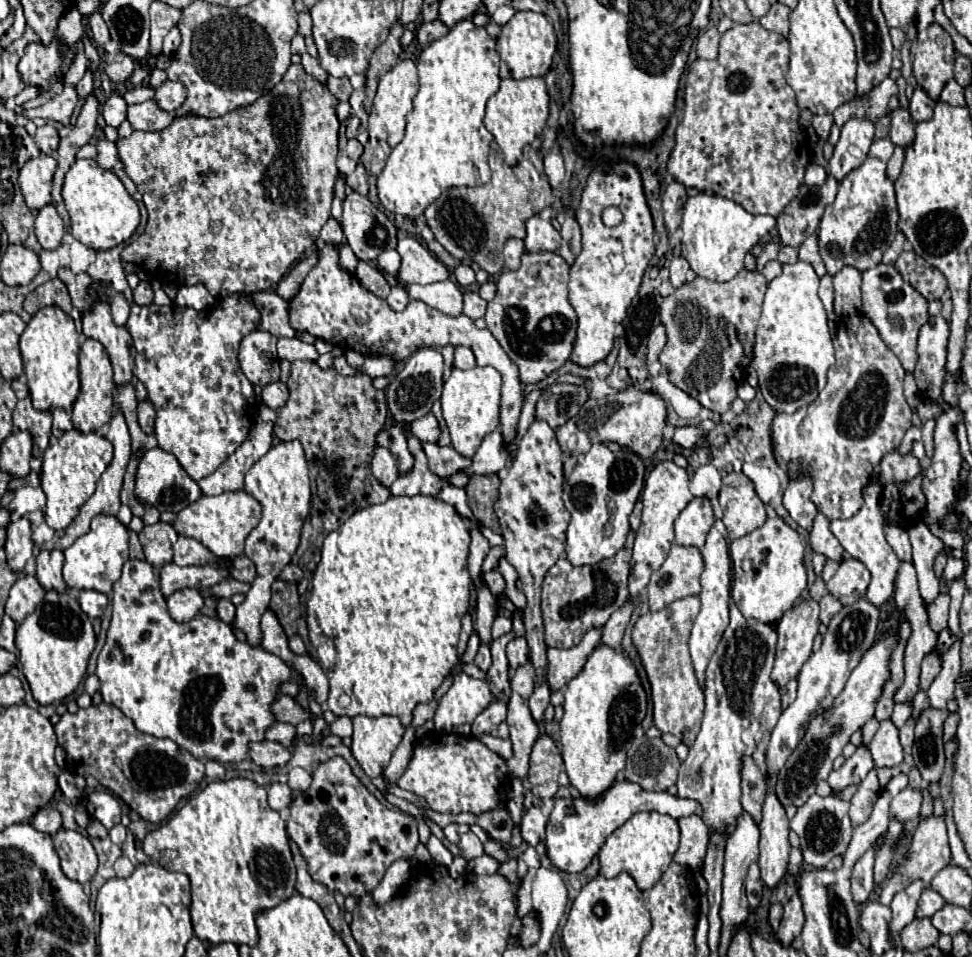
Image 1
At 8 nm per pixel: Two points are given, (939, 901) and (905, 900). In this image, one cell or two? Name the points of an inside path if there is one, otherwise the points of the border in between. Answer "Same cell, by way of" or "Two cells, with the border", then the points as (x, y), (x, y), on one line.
Two cells, with the border (917, 918), (917, 906), (922, 891), (926, 888), (927, 885)

